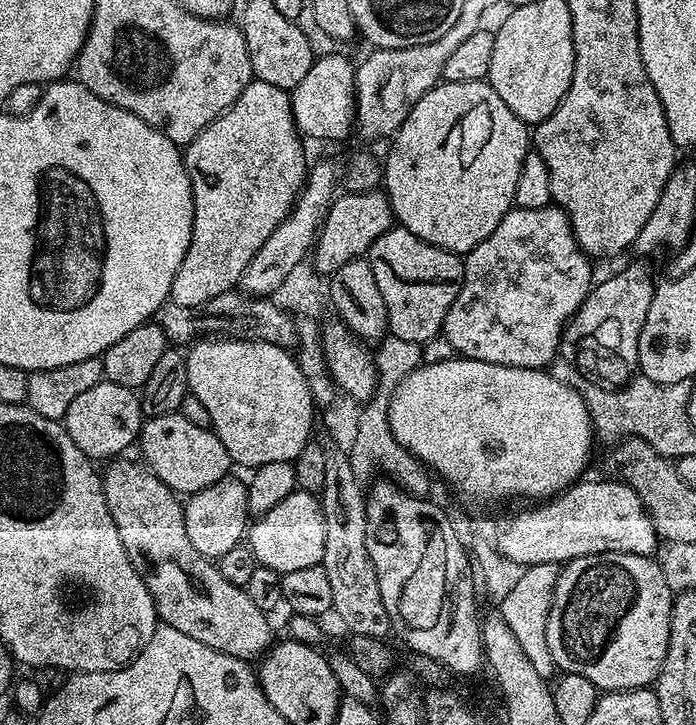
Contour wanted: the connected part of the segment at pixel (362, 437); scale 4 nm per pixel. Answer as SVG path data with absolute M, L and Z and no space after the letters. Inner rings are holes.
M387 333L384 339L379 341L377 348L378 350L376 349L374 354L377 365L377 388L374 397L371 397L359 411L355 444L348 452L353 467L354 483L357 487L367 489L373 479L371 472L374 462L376 462L378 467L386 471L383 473L392 477L405 492L417 498L424 498L429 495L428 491L432 488L433 477L430 475L429 469L415 455L397 442L388 422L389 404L392 401L394 390L405 377L423 363L422 346L404 338L398 338L392 333Z

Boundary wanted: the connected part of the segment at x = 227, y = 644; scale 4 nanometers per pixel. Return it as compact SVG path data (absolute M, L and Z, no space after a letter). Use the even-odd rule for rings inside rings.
M113 459L105 467L109 468L103 469L104 497L114 526L118 526L118 538L130 562L142 569L152 601L156 603L157 617L163 623L171 624L174 630L182 630L182 634L194 638L194 642L202 642L202 646L210 646L222 654L230 654L245 662L259 661L274 643L272 624L268 621L271 620L269 613L258 610L258 606L250 602L244 589L234 586L234 582L226 582L219 567L209 557L198 554L190 537L186 535L186 518L181 497L166 487L151 468L128 459Z

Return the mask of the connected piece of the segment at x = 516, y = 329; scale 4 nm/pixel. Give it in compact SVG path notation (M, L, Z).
M513 207L498 222L494 234L463 257L464 284L454 298L454 306L444 319L442 337L457 357L478 362L494 362L498 366L547 369L557 359L560 338L569 320L584 305L594 287L593 261L584 255L574 238L568 215L560 208Z

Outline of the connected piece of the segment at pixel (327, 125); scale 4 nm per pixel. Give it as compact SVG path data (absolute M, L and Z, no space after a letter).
M336 52L329 56L317 55L306 73L306 78L302 78L302 82L298 82L298 86L291 89L290 95L294 122L301 137L308 139L309 136L312 140L340 140L348 131L353 131L356 123L356 70L353 61L348 61Z

